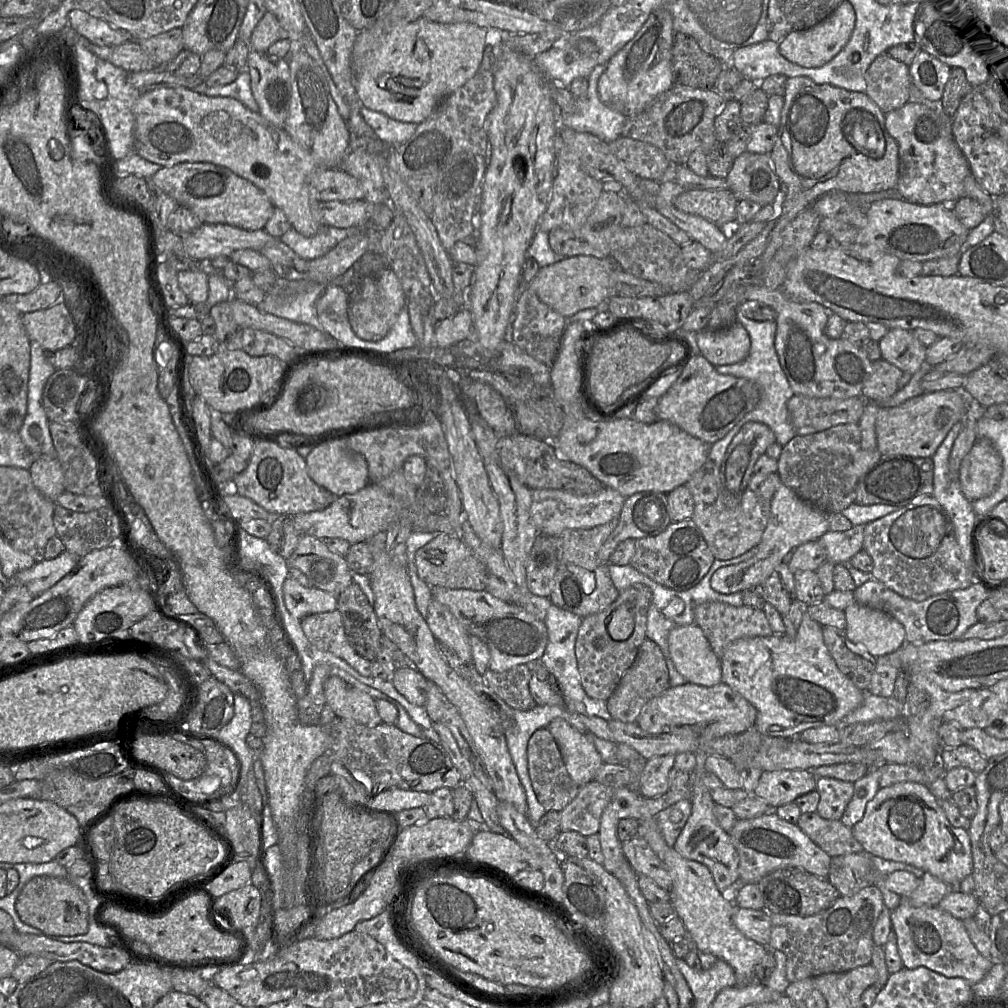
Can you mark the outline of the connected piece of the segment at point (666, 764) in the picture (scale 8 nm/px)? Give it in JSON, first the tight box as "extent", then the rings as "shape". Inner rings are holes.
{"extent":[638,754,675,797],"shape":[[[666,754],[645,760],[638,792],[644,797],[662,797],[669,790],[669,772],[675,765],[675,755]]]}

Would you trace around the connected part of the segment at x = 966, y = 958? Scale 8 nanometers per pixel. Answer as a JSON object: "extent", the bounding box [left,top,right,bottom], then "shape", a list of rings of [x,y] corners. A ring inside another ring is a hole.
{"extent":[891,901,994,986],"shape":[[[901,901],[891,911],[891,925],[905,968],[926,967],[948,978],[963,978],[973,986],[979,983],[994,965],[991,959],[984,958],[978,952],[963,921],[938,906],[915,908]]]}

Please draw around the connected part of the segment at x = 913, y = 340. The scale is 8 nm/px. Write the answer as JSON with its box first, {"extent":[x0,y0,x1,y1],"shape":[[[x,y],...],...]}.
{"extent":[878,328,926,373],"shape":[[[901,328],[888,329],[878,345],[882,359],[905,373],[917,372],[926,362],[926,347],[918,340],[914,331]]]}

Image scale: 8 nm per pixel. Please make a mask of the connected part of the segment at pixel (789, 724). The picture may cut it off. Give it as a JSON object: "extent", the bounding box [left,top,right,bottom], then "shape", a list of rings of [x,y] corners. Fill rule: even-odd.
{"extent":[719,608,864,738],"shape":[[[805,608],[794,637],[774,633],[770,636],[741,638],[732,642],[719,660],[722,683],[728,684],[756,708],[754,729],[768,736],[795,738],[810,728],[842,726],[845,718],[863,701],[864,692],[839,670],[824,643],[822,626]]]}

